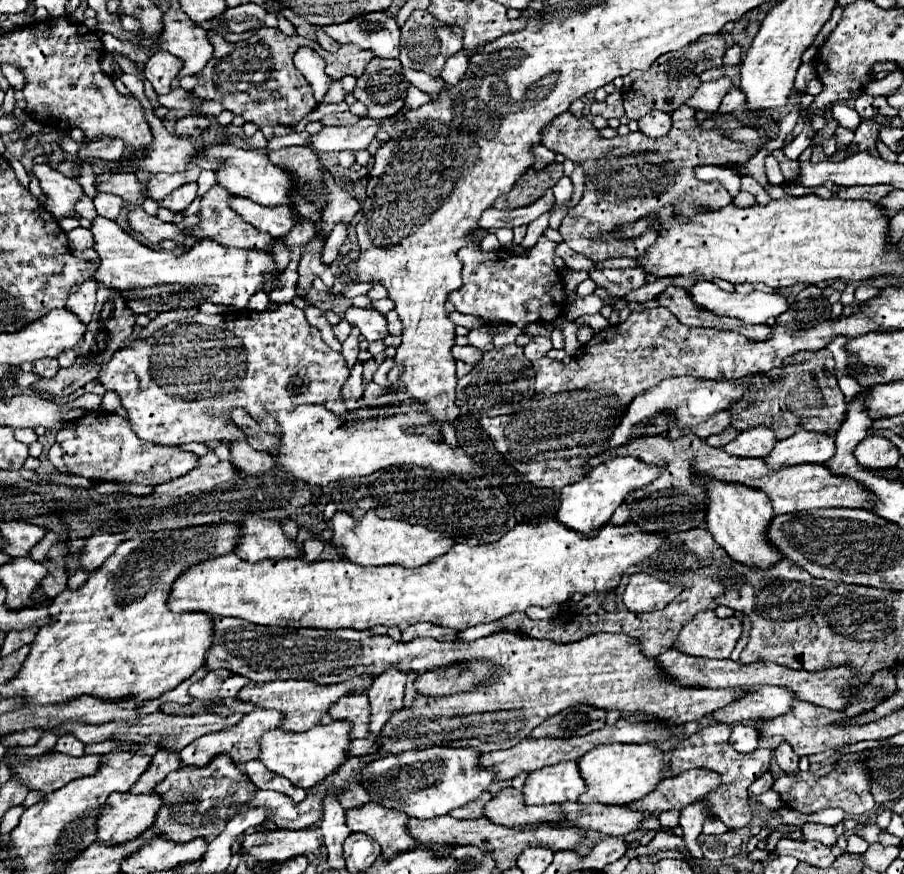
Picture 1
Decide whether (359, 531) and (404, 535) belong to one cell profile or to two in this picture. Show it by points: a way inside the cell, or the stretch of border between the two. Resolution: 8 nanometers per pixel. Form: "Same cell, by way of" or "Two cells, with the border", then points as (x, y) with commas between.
Same cell, by way of (381, 539)

